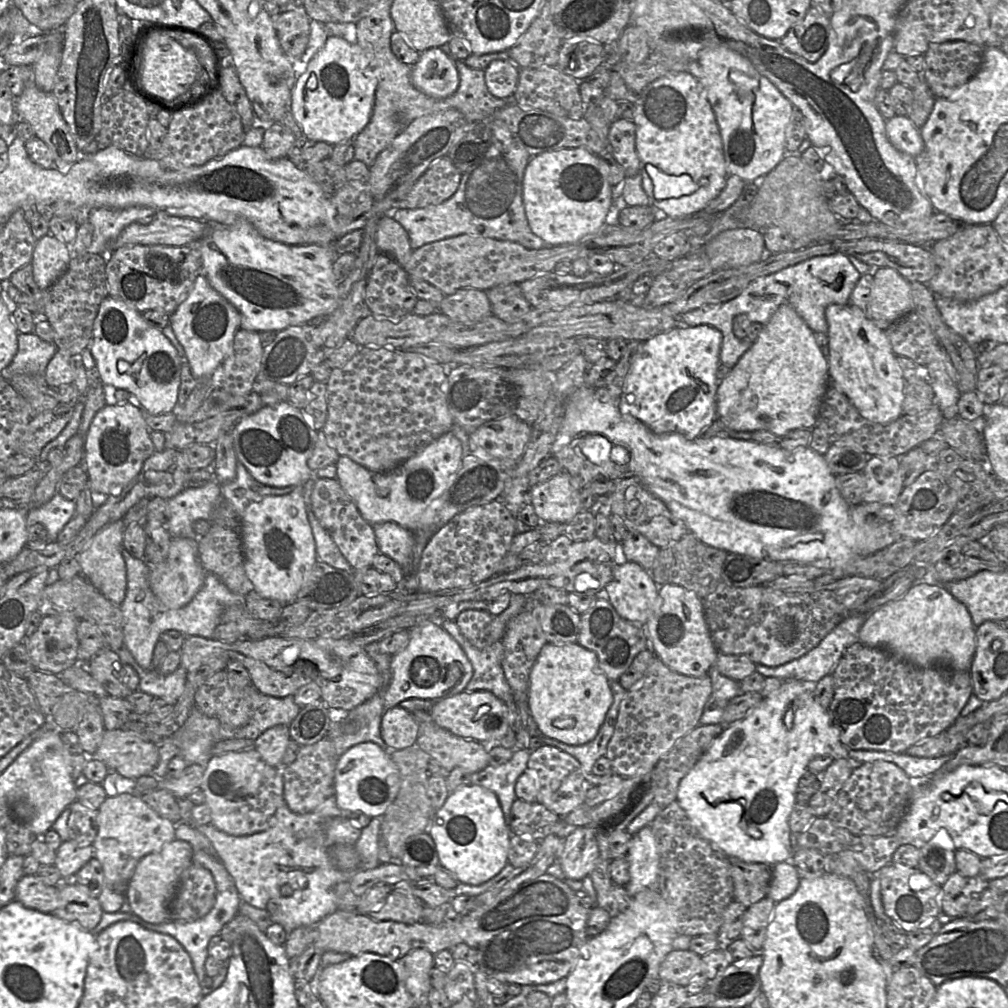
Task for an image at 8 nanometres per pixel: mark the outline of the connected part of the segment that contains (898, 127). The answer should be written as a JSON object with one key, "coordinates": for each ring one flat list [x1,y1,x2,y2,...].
{"coordinates":[[895,115,886,120,885,130,891,144,899,151,914,158,923,151,920,130,907,116]]}

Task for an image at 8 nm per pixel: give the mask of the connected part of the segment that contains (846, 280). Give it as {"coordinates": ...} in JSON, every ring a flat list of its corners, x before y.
{"coordinates":[[841,252,813,256,778,272,756,278,737,297,729,301,687,311,679,318,685,326,709,325,718,329,722,334,720,363,732,368,752,345,748,336,739,339,734,335,732,322,736,315,746,314,751,322,765,325,779,306,789,304,813,332,827,334,826,307,831,304,850,303,851,292,860,276,867,273,874,275,877,268]]}

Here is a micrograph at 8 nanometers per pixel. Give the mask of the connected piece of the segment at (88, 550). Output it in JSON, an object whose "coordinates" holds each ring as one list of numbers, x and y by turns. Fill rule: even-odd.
{"coordinates":[[122,519,102,528,78,554,82,575,87,578,108,600,120,606,127,590,127,574,121,553,125,524]]}

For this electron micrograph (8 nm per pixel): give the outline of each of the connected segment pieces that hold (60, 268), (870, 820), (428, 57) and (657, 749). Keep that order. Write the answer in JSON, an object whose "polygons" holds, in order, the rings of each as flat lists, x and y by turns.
{"polygons":[[[50,233,38,239,30,262,38,287,43,290,49,289,66,271,72,255,70,245]],[[885,761,863,763,855,768,826,815,834,824,857,836,886,836,895,833,905,815,914,781,897,765]],[[430,48,421,52,418,61,412,66,411,81,416,89,427,96,445,99,454,94,459,87,459,74,455,60,441,48]],[[655,656,644,676,627,691,620,704,614,733,605,755,611,762,611,770,624,778,651,771,679,738,700,724,711,692,709,674,701,677,683,675]]]}

